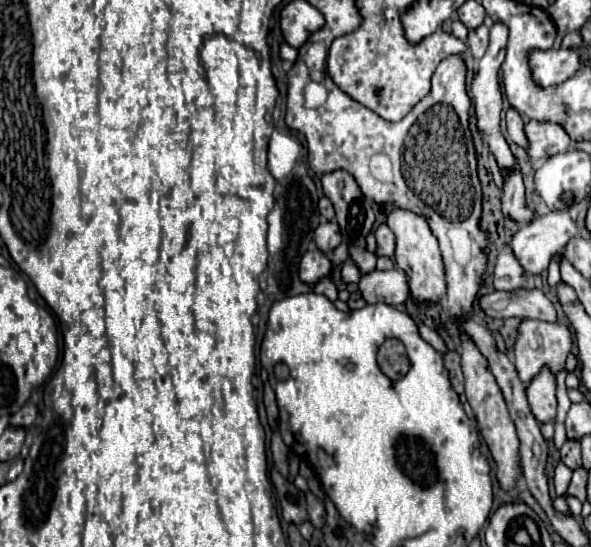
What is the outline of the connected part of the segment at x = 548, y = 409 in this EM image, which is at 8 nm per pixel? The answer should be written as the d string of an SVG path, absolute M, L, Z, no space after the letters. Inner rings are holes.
M543 369L537 379L533 379L527 387L529 407L539 423L551 423L557 415L557 399L555 399L555 377L549 369Z

